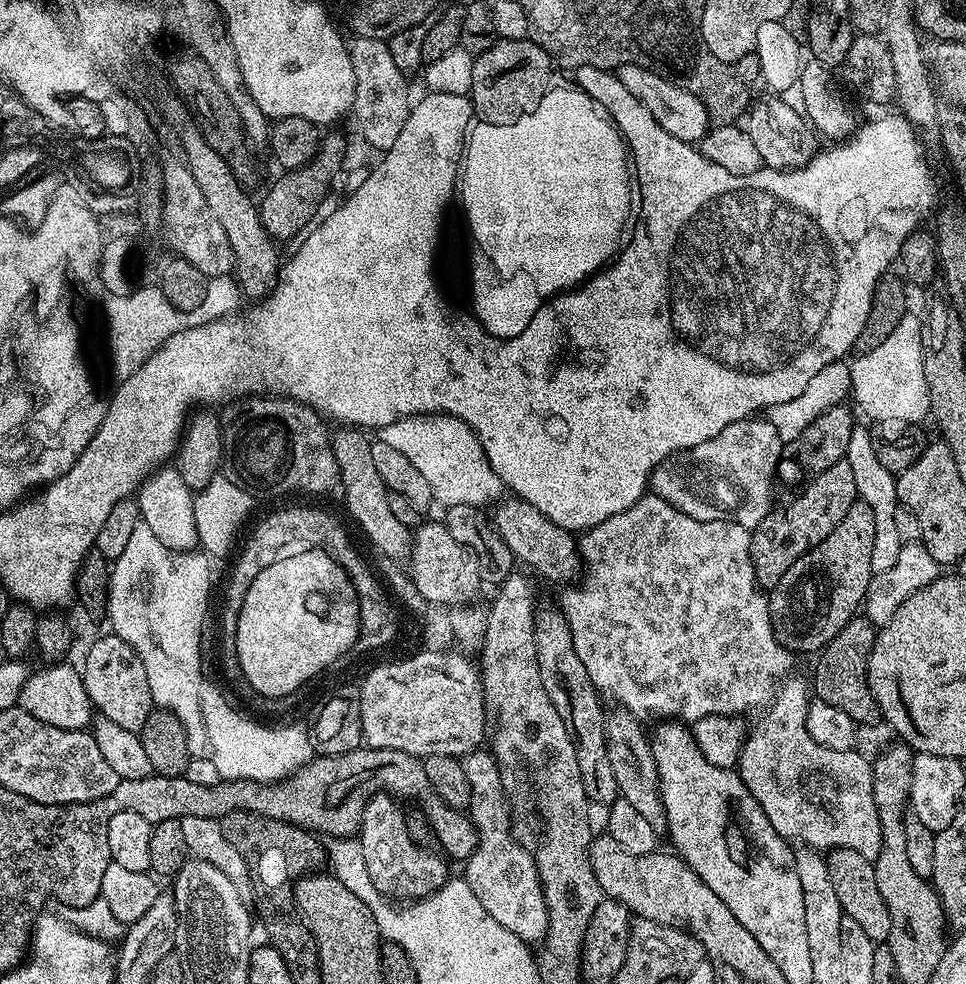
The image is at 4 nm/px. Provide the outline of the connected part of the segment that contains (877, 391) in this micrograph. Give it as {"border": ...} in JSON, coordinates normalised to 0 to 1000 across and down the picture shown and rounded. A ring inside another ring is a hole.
{"border":[[[941,319],[925,331],[925,335],[912,348],[905,352],[905,356],[891,358],[881,367],[882,371],[882,397],[881,405],[886,405],[886,411],[900,423],[900,428],[929,427],[939,431],[952,431],[955,423],[962,422],[961,393],[959,392],[959,380],[957,379],[957,357],[954,356],[953,322]]]}

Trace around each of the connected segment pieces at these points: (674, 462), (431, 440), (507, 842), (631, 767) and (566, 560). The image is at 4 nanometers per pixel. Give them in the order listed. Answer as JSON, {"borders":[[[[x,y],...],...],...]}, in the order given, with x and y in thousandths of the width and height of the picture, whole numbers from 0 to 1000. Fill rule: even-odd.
{"borders":[[[[793,425],[765,427],[739,445],[711,456],[678,476],[674,503],[683,504],[714,526],[755,528],[781,538],[800,519],[799,490],[810,464],[810,444]]],[[[440,421],[438,423],[417,423],[392,436],[391,445],[400,453],[408,453],[431,475],[433,482],[441,486],[447,507],[457,514],[512,513],[523,499],[521,490],[511,482],[503,461],[499,457],[492,437],[472,423]]],[[[494,762],[484,765],[478,772],[482,783],[482,791],[487,794],[487,815],[483,824],[495,843],[495,860],[493,866],[479,879],[479,893],[483,894],[487,904],[491,904],[491,913],[503,921],[503,929],[516,937],[516,941],[524,941],[528,949],[536,949],[543,959],[555,961],[567,948],[567,926],[563,916],[563,905],[559,895],[559,886],[555,883],[553,872],[537,858],[530,849],[530,826],[526,820],[526,812],[520,803],[520,787],[516,787],[516,774],[508,763]]],[[[639,718],[627,728],[627,766],[631,766],[631,778],[636,782],[636,795],[640,795],[640,806],[652,819],[657,819],[669,830],[669,835],[677,839],[681,848],[692,845],[689,823],[685,819],[683,792],[681,791],[681,774],[677,774],[677,762],[672,745],[667,745],[664,733]],[[638,723],[638,724],[634,724]]],[[[522,506],[512,513],[513,521],[508,521],[507,527],[520,549],[524,551],[524,555],[528,555],[531,566],[537,572],[539,569],[543,573],[541,574],[543,578],[552,577],[557,584],[564,585],[567,589],[591,590],[602,577],[597,546],[582,535],[571,533],[569,526],[565,526],[543,508],[526,507],[530,508]],[[592,584],[594,585],[591,587]]]]}

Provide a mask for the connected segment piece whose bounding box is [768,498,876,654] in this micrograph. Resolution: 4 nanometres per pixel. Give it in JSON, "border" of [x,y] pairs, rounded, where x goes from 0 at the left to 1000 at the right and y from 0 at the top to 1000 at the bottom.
{"border":[[[887,506],[876,518],[876,526],[859,539],[850,553],[830,563],[798,599],[795,619],[801,644],[817,663],[848,664],[891,621],[905,584],[901,563],[905,559],[906,542],[901,510]]]}

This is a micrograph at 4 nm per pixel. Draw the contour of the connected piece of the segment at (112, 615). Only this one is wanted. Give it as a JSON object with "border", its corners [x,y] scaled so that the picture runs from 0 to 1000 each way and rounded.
{"border":[[[147,530],[141,533],[130,559],[126,559],[114,577],[110,627],[116,633],[115,641],[128,649],[150,675],[158,716],[178,724],[188,734],[198,767],[222,774],[229,794],[264,795],[276,799],[301,790],[302,786],[324,771],[323,752],[314,735],[281,740],[277,736],[268,736],[252,728],[246,721],[239,720],[235,709],[211,688],[211,675],[207,672],[207,645],[211,642],[211,625],[215,622],[215,605],[219,602],[219,581],[215,578],[215,571],[216,566],[210,560],[181,561],[164,551],[155,535]]]}

